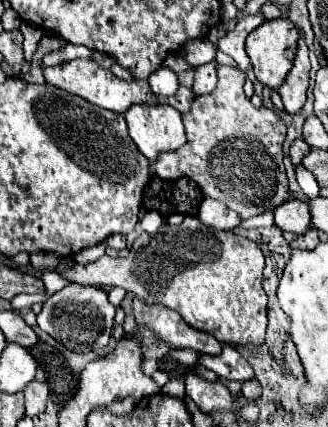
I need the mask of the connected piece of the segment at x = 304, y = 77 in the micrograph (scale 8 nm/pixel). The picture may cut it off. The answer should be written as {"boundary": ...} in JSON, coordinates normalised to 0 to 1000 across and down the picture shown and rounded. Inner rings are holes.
{"boundary":[[[912,68],[912,110],[905,110],[905,129],[899,129],[899,148],[893,162],[881,166],[869,194],[851,204],[851,222],[863,232],[869,260],[875,265],[905,265],[936,232],[936,204],[942,204],[942,133],[936,133],[936,101],[930,101],[930,82]]]}

